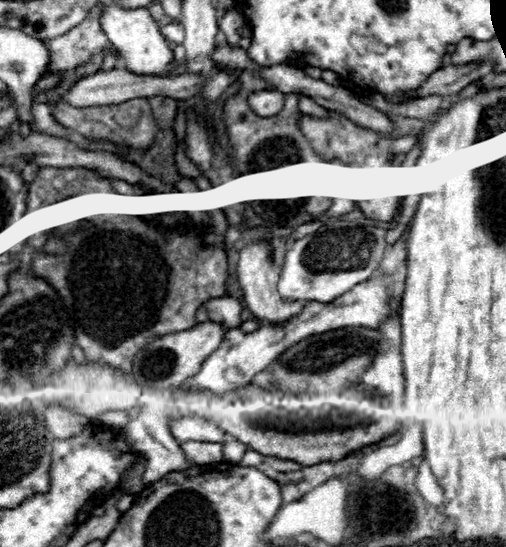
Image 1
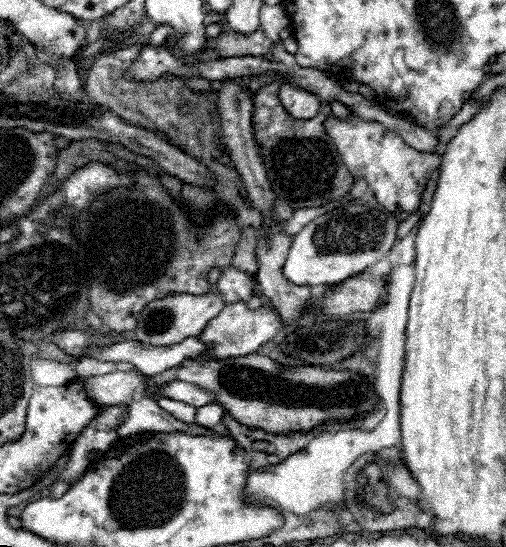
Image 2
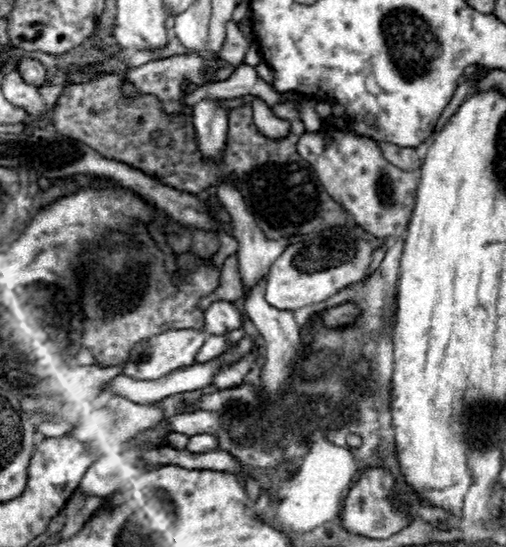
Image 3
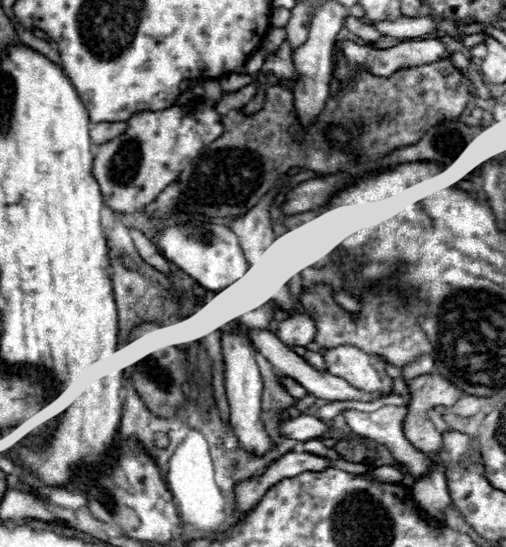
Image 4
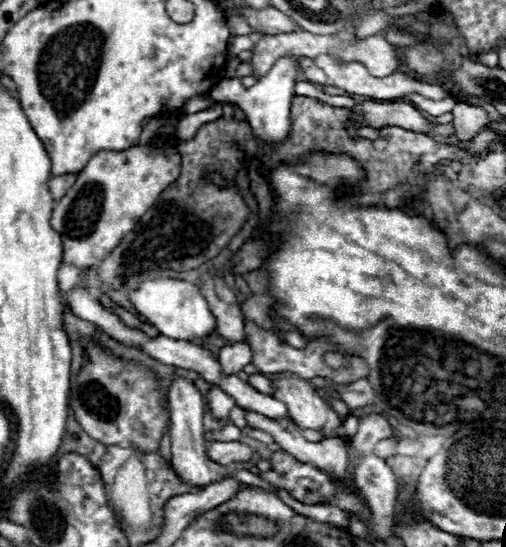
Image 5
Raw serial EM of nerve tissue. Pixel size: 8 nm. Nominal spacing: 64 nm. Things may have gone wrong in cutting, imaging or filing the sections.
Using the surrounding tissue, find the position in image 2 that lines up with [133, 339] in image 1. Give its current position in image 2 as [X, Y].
[138, 295]

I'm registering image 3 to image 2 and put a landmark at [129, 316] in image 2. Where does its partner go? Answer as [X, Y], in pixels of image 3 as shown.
[116, 351]

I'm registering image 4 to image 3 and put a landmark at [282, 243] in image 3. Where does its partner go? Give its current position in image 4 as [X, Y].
[229, 220]

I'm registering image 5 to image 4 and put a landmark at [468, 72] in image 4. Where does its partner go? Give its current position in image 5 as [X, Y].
[436, 138]

